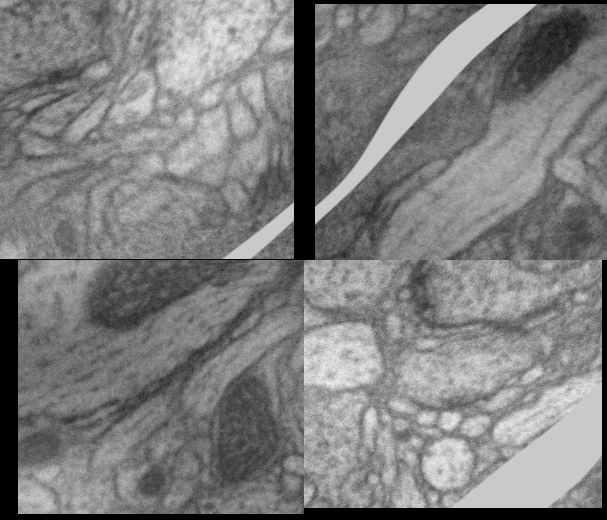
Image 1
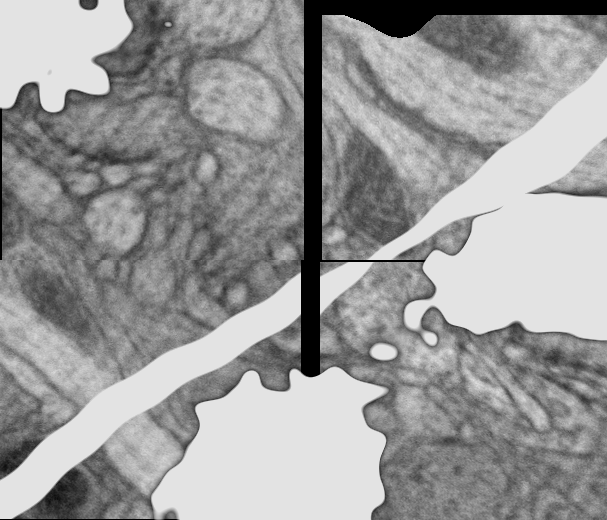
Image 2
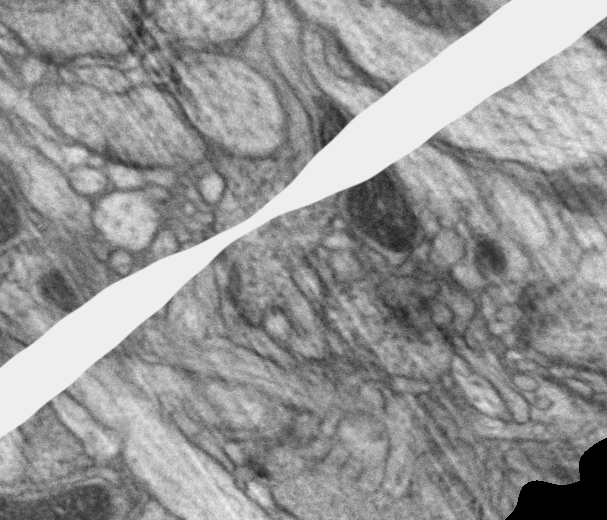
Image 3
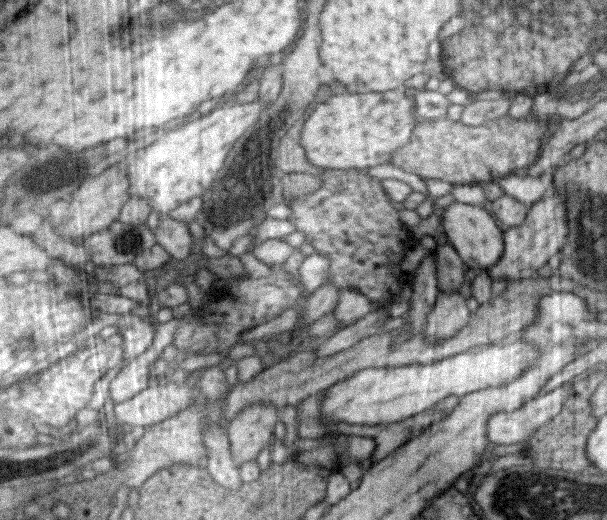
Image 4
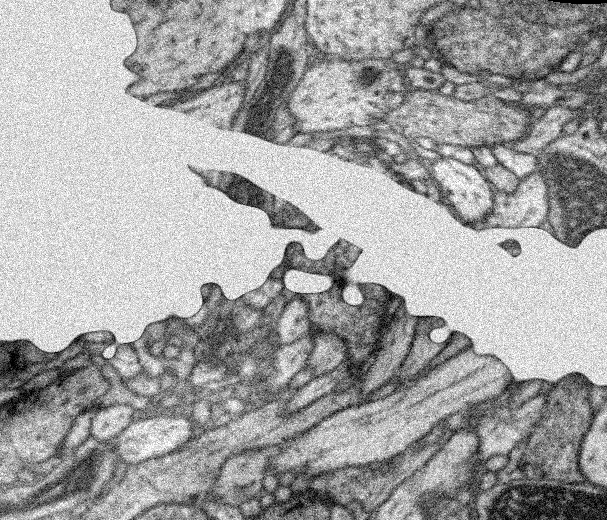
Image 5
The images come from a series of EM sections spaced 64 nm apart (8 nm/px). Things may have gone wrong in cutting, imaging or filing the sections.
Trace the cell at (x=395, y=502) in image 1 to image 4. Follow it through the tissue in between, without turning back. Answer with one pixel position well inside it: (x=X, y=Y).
(x=450, y=313)

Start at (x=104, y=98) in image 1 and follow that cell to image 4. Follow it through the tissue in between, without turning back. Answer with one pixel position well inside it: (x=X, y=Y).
(x=136, y=334)

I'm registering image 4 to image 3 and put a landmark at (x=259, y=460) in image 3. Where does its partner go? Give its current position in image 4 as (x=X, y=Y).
(x=340, y=457)

